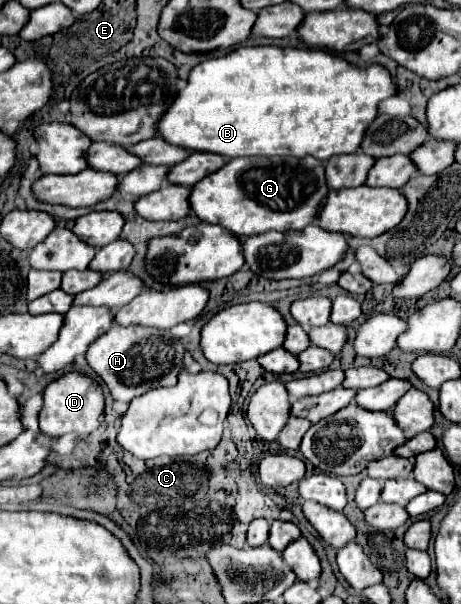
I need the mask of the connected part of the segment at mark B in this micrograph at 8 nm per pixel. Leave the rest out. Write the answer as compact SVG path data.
M241 46L221 58L197 64L189 74L189 84L177 94L171 108L163 114L157 132L171 144L215 152L225 158L237 156L297 156L307 154L329 160L337 154L361 150L367 128L379 116L379 104L397 96L399 86L381 64L365 68L347 62L329 50L291 48L291 46Z

